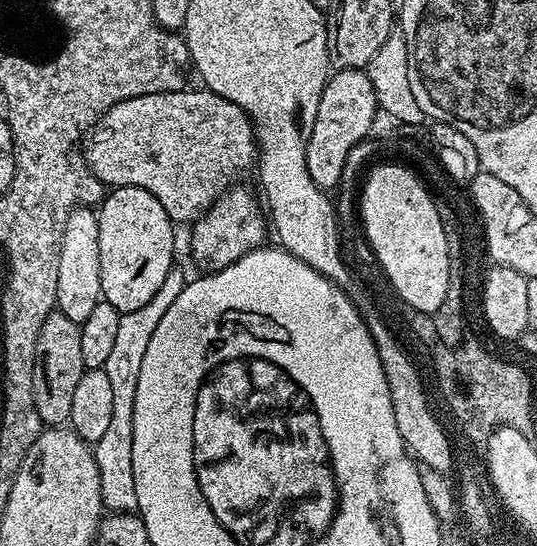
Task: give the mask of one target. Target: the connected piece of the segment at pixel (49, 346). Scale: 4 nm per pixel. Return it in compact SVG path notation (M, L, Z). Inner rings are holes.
M53 311L44 318L44 326L40 326L40 334L36 342L36 358L32 370L32 398L36 406L36 414L40 414L43 425L62 426L69 421L72 410L72 397L76 385L80 382L84 371L84 358L80 354L80 326L72 322L72 318L64 318L60 311Z

